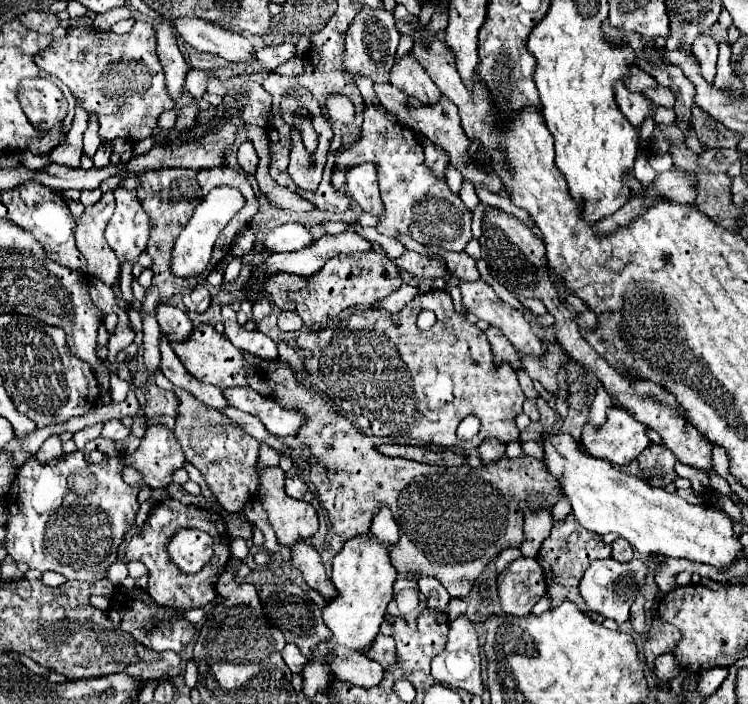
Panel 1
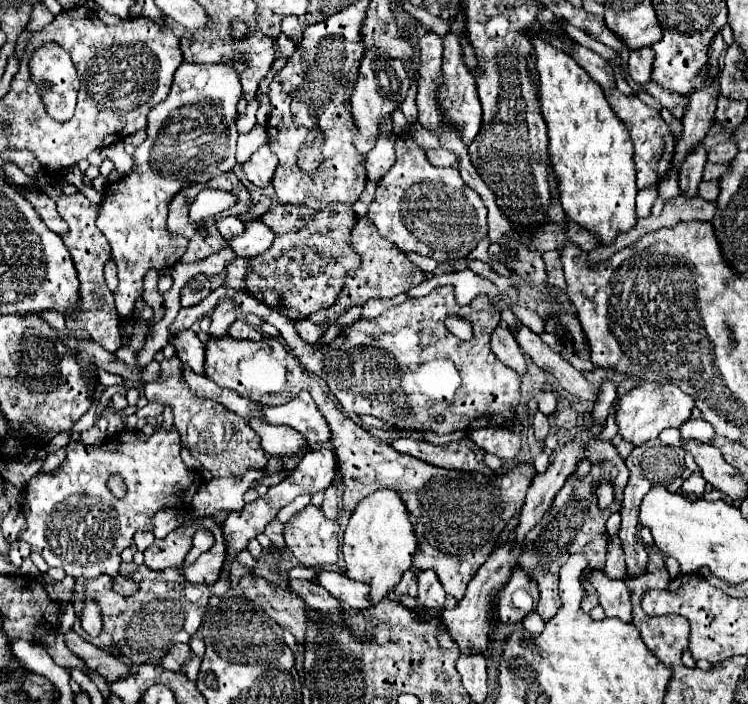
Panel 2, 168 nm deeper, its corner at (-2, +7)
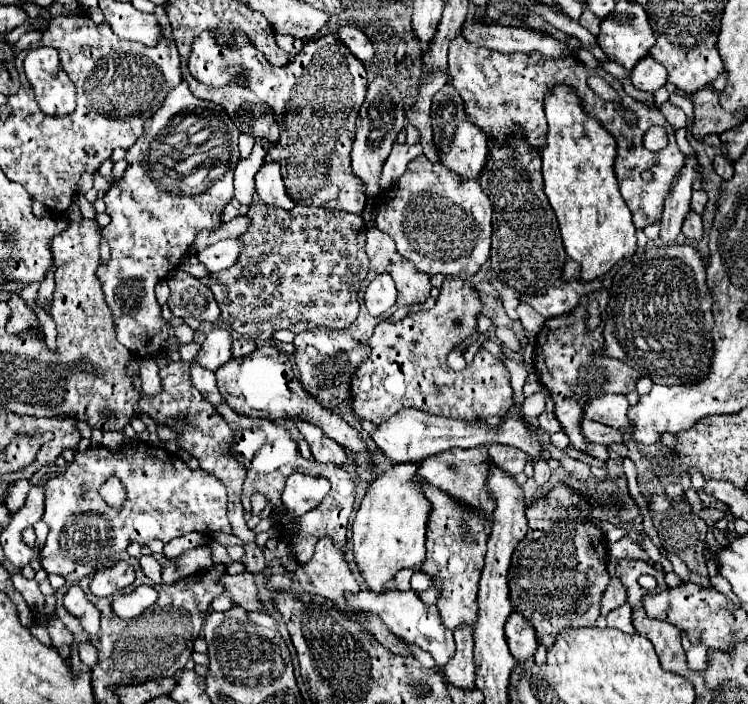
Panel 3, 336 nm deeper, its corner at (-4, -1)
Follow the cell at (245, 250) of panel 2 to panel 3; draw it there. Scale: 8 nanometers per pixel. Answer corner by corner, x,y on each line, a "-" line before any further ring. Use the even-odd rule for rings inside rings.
224,239
224,241
218,241
202,251
198,251
198,261
208,269
208,271
222,271
222,269
228,269
230,265
234,265
234,261
238,259
238,253
242,251
240,249
242,243
236,241
236,239

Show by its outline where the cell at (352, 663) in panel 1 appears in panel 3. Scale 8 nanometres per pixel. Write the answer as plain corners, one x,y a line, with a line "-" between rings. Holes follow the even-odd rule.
244,571
240,575
222,575
218,581
232,597
232,601
236,605
240,605
246,611
262,611
262,603
258,601
256,595
256,585
254,585
254,577
252,573

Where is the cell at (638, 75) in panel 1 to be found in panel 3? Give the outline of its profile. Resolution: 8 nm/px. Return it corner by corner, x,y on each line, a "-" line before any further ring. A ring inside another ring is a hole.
646,55
642,61
638,61
638,65
632,69
632,85
640,91
654,93
656,89
666,85
666,79
668,79
668,73
666,73
664,65
658,63
656,59
652,59
650,55

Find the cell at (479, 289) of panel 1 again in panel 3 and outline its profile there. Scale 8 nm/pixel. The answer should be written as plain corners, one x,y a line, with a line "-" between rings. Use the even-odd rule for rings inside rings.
626,395
598,397
590,401
590,405
586,405
586,419
592,419
616,429
628,429
632,427
632,421
628,417
628,407
630,403

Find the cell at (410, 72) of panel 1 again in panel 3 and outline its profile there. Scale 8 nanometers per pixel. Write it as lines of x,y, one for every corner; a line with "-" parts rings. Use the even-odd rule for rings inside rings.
344,25
338,29
338,41
342,41
348,51
358,57
360,61
372,61
374,59
374,45
364,35
364,31
356,25

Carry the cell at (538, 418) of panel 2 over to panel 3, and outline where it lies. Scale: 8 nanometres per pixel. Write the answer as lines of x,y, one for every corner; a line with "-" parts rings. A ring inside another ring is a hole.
538,459
538,461
534,463
534,481
536,481
536,485
538,485
538,487
544,487
544,485
548,483
550,475
552,475
552,471
550,471
548,463
546,463
544,459

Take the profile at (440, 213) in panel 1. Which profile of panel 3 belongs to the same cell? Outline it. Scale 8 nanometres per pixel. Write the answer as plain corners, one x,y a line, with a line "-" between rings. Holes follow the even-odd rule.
420,155
410,161
406,173
390,189
382,191
380,205
376,209
376,227
392,237
396,251
414,263
418,271
426,275
440,273
444,277
466,277
478,273
490,257
492,203
480,189
478,181
470,181
470,185
458,185
458,177
454,177
454,173
446,173
446,169
442,169
442,163
432,163

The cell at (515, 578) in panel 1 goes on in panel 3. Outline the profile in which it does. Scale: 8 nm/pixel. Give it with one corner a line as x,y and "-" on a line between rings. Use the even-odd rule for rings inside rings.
512,613
506,621
506,643
510,647
512,657
518,663
532,659
536,653
538,643
536,643
534,629
530,627
530,623
520,613

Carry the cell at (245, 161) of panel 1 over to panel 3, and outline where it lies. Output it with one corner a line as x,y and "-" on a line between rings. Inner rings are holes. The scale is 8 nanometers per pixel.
266,161
256,173
256,193
260,195
264,203
280,209
292,209
296,205
288,197
282,175
280,175
280,165
274,161

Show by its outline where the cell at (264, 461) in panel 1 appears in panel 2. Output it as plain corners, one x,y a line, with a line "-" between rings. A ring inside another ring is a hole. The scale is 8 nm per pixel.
274,519
266,526
264,531
270,539
273,547
277,550
282,550
286,546
282,535
283,528
283,524
277,519

